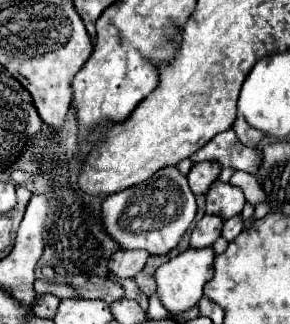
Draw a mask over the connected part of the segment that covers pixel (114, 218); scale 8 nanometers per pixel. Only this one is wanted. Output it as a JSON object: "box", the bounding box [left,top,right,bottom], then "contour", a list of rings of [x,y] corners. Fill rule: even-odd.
{"box":[105,166,195,254],"contour":[[[167,166],[155,172],[143,184],[125,188],[105,198],[105,230],[113,232],[117,244],[125,250],[141,248],[149,254],[167,254],[177,246],[185,230],[195,218],[195,196],[189,190],[187,176],[183,176],[177,166]]]}

